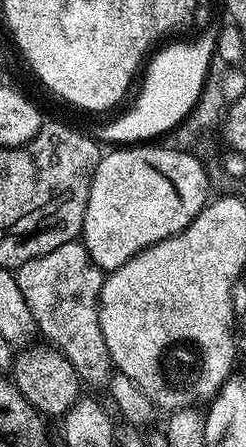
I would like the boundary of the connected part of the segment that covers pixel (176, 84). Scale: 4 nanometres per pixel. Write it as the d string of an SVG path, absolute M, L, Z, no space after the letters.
M212 24L197 36L199 38L191 42L175 42L161 49L157 54L155 52L148 61L148 64L150 63L149 66L147 64L144 69L144 72L146 71L145 78L131 110L113 122L107 123L100 130L99 134L97 133L98 139L105 144L107 142L115 142L114 145L127 146L150 141L147 140L149 138L156 137L158 139L175 129L197 103L205 78L209 72L209 67L212 65L216 55L216 40L218 40L219 29L218 25Z

